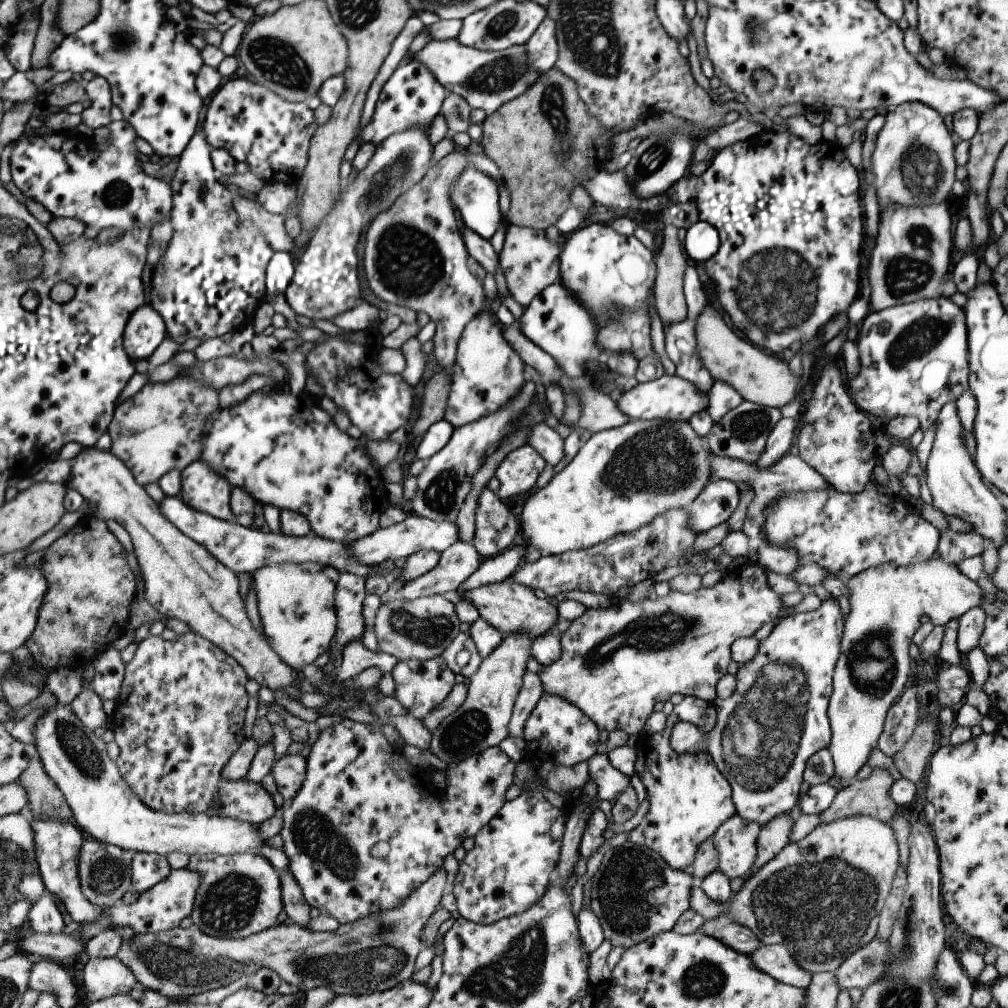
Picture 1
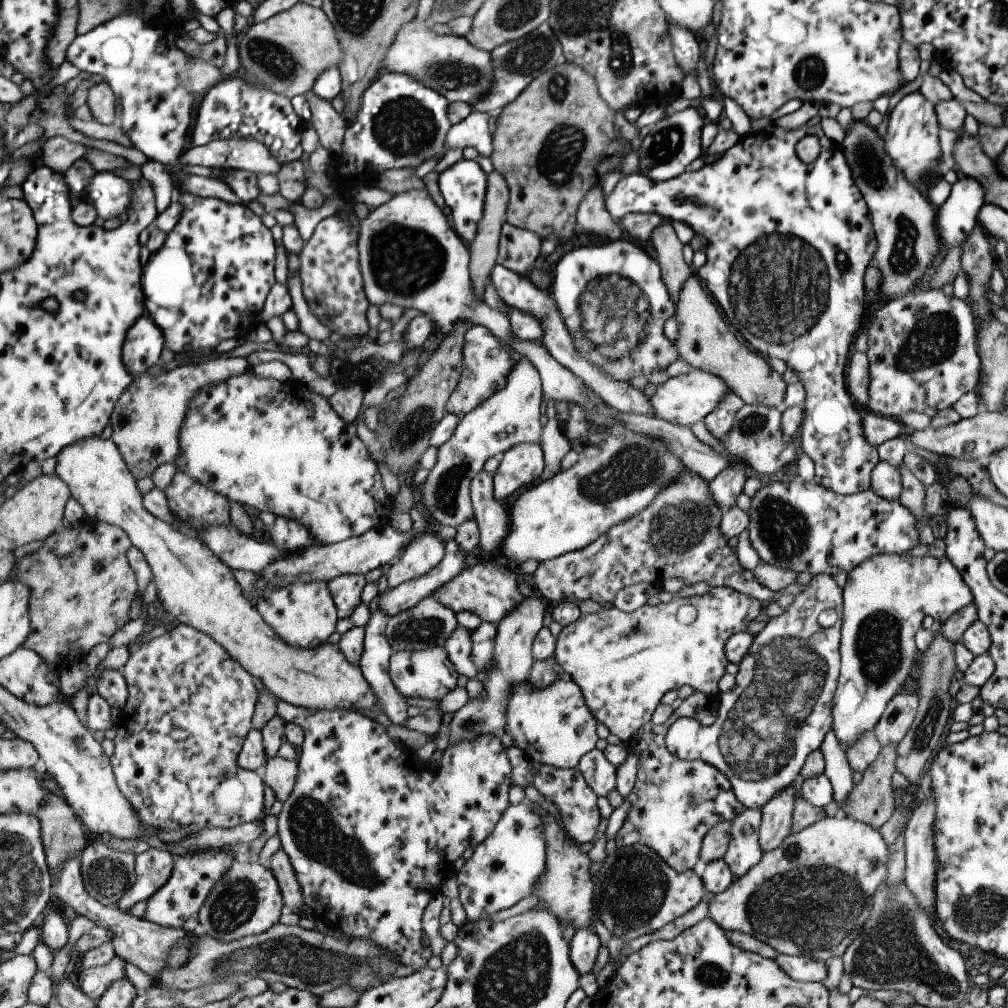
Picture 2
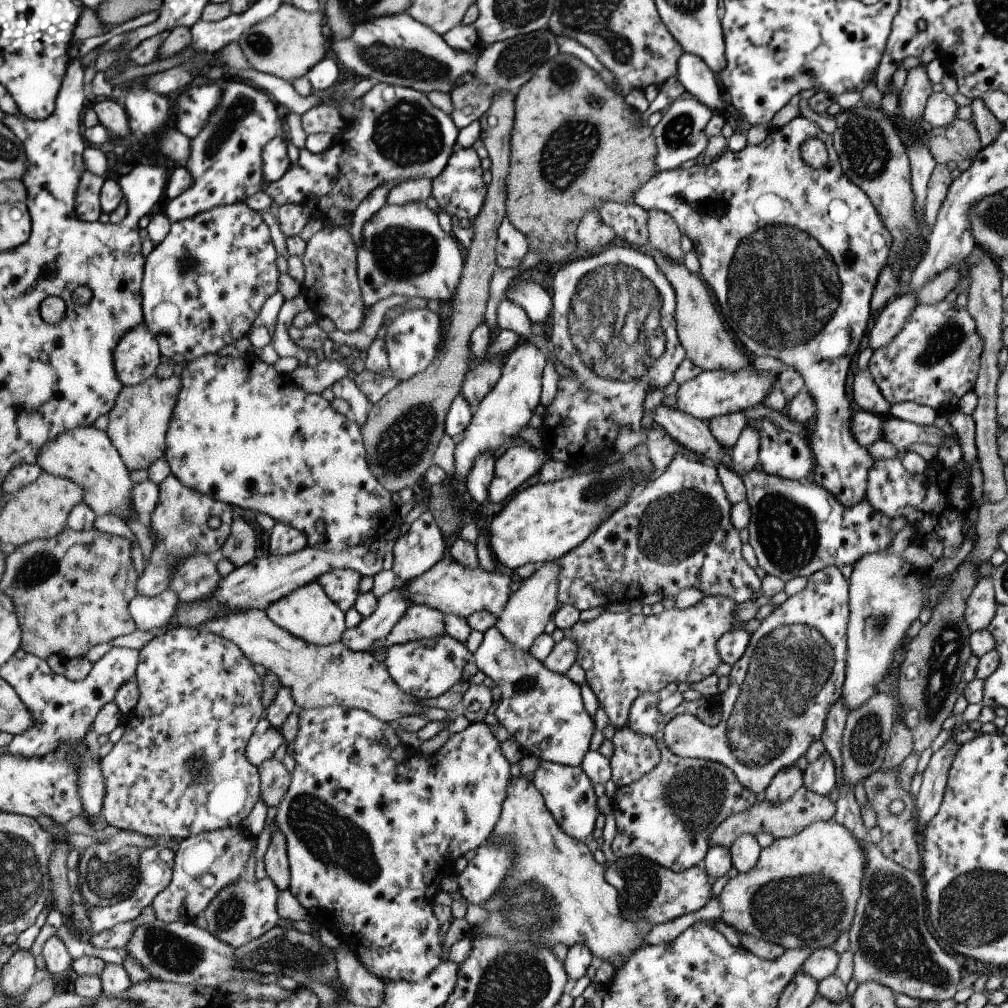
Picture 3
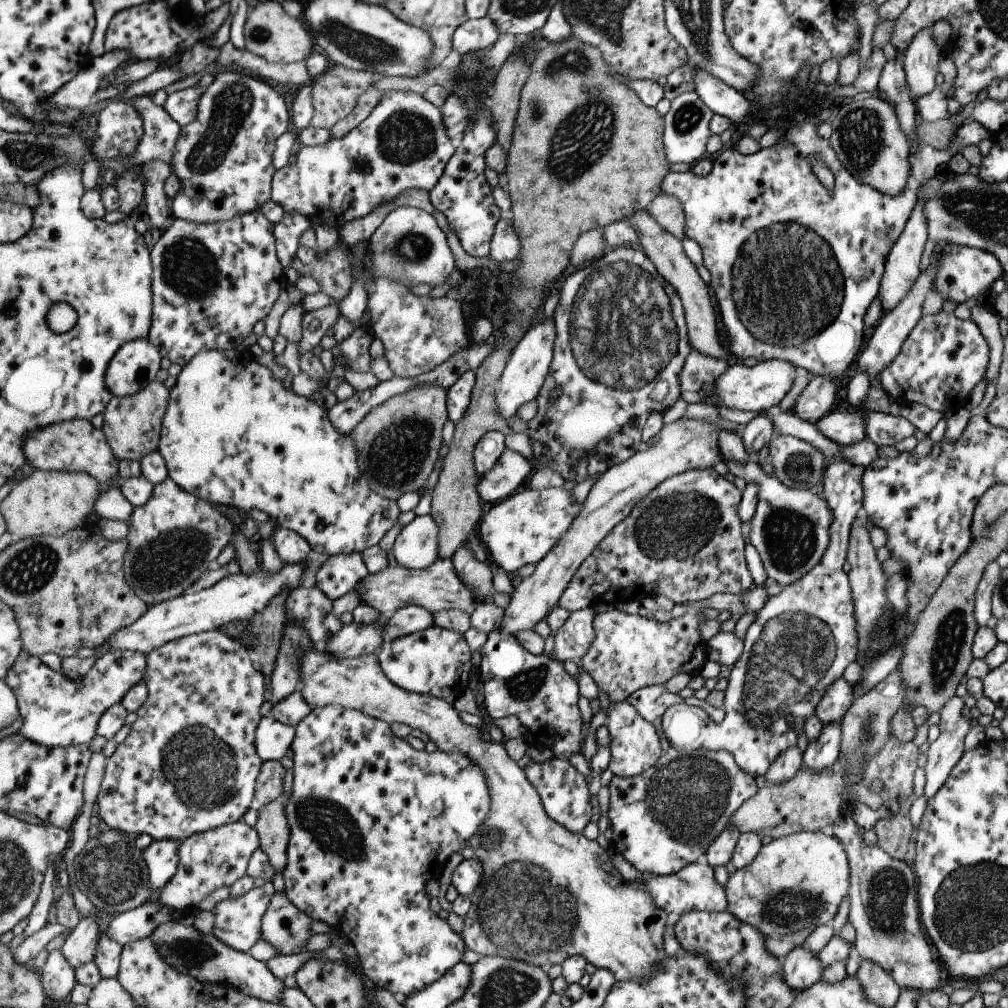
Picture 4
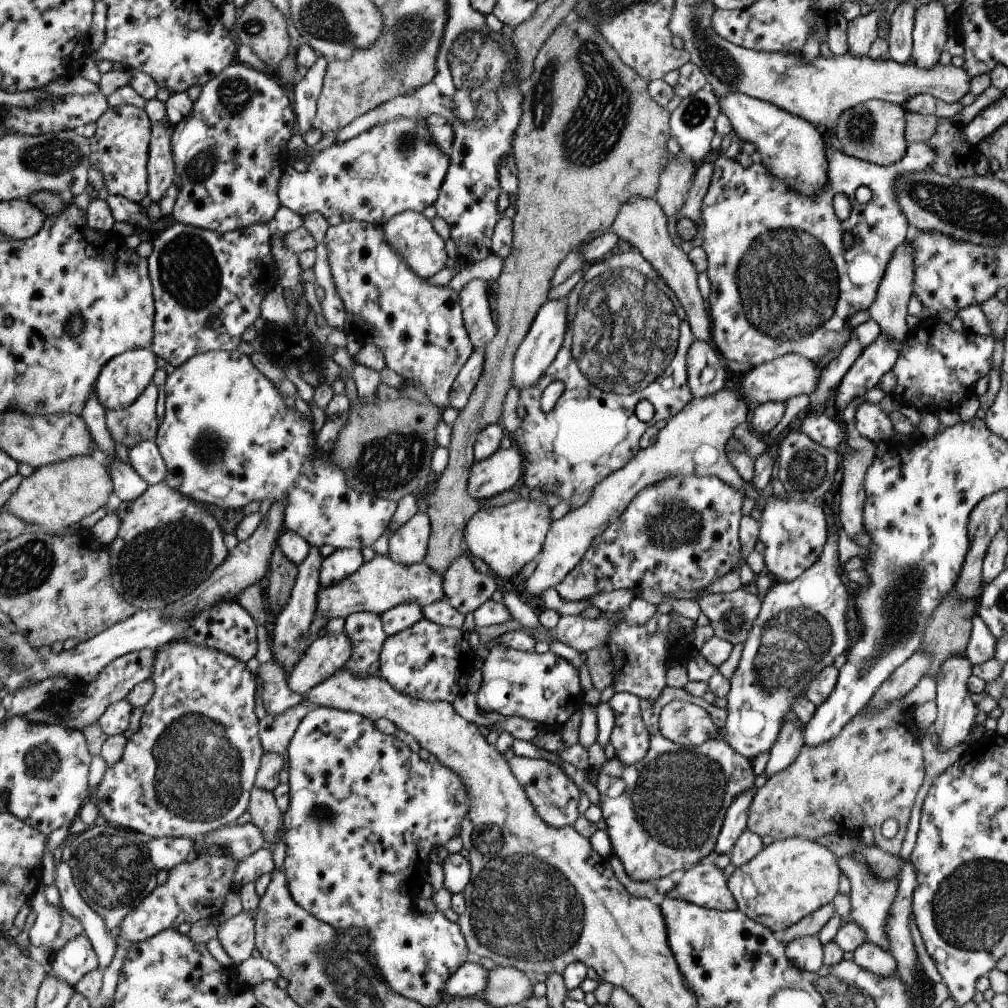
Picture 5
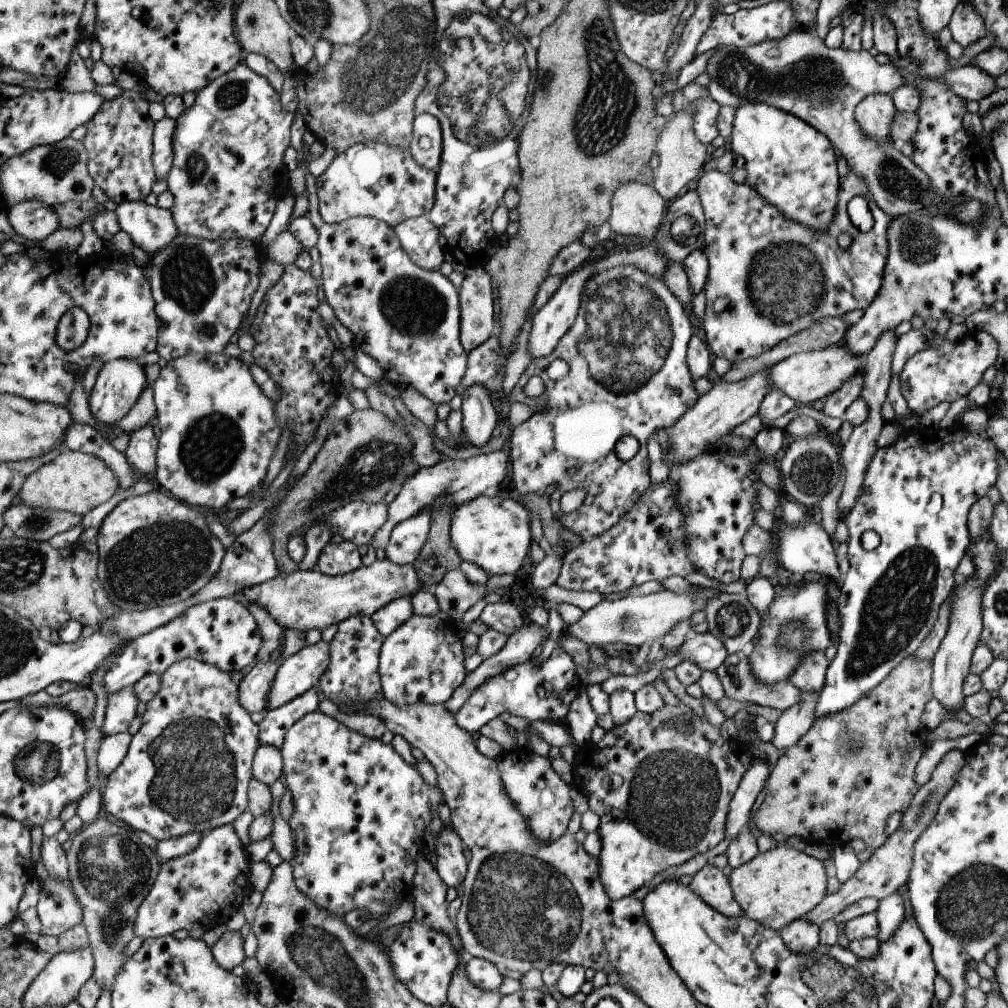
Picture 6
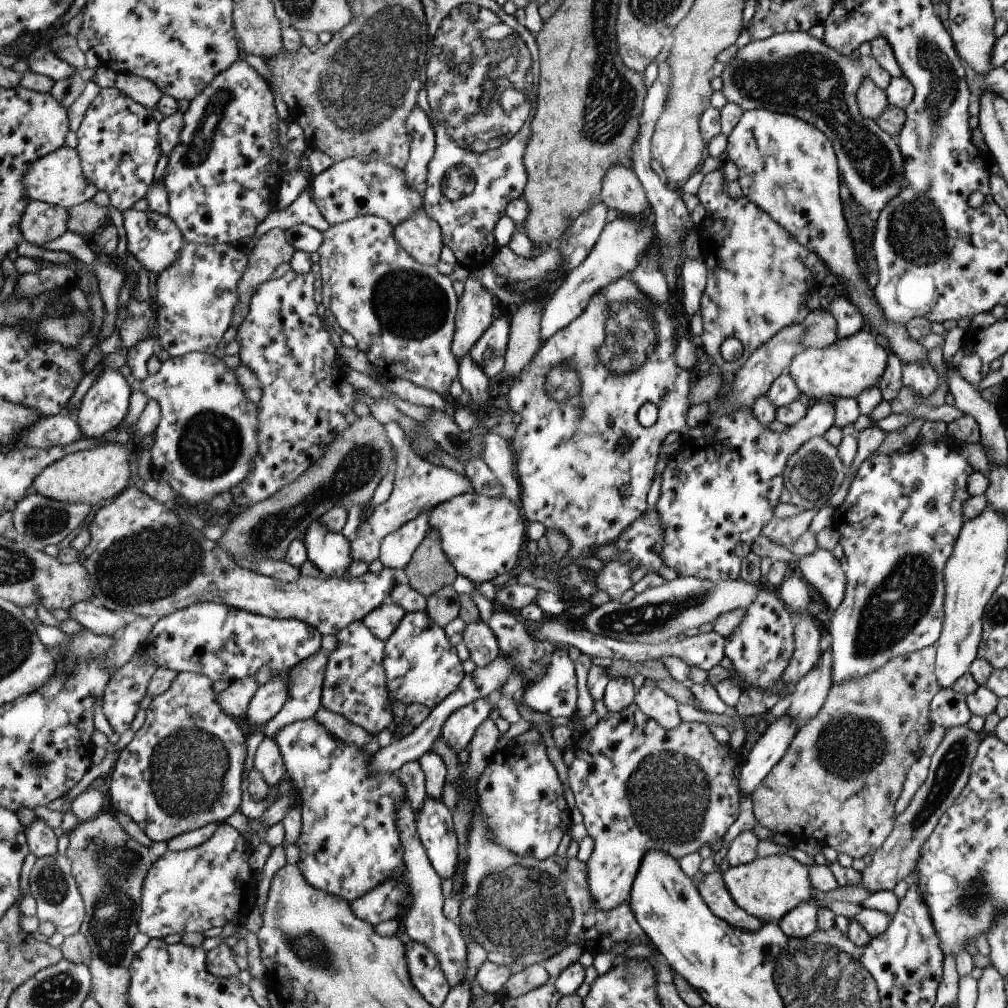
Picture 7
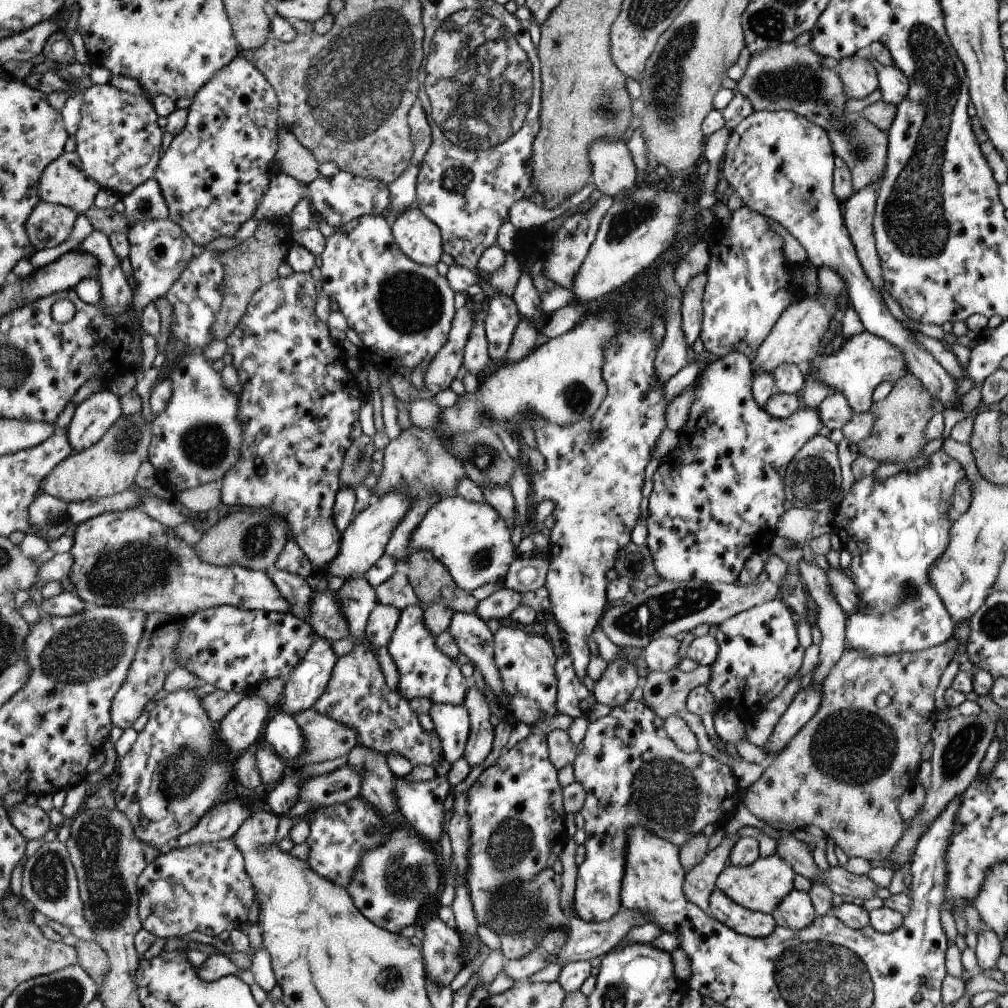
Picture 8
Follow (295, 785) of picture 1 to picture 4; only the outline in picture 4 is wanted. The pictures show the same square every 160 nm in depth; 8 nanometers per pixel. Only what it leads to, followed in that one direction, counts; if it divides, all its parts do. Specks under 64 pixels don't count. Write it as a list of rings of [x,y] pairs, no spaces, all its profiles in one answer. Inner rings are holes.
[[[277,759],[266,761],[262,766],[262,772],[258,776],[256,785],[256,804],[265,806],[283,794],[283,782],[285,782],[285,768]]]

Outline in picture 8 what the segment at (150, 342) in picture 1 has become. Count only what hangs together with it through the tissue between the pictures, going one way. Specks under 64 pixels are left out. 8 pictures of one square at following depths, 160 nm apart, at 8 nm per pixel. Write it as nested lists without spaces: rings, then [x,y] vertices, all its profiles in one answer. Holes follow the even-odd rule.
[[[109,388],[90,396],[75,413],[67,427],[67,434],[75,453],[90,449],[123,415],[121,400]]]

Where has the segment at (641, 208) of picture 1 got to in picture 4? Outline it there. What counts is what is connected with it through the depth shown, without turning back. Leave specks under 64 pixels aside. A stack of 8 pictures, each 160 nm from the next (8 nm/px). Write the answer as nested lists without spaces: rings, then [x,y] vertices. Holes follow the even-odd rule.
[[[967,121],[958,126],[952,134],[952,143],[950,147],[936,149],[921,143],[918,147],[913,147],[909,154],[910,171],[907,177],[904,189],[895,196],[887,196],[875,190],[872,186],[864,185],[856,181],[852,174],[843,166],[840,160],[837,160],[833,148],[827,139],[817,136],[817,128],[808,124],[794,123],[792,127],[787,126],[783,134],[783,142],[777,142],[765,149],[759,149],[753,154],[743,156],[733,149],[725,149],[725,146],[712,159],[712,167],[709,174],[704,177],[696,177],[690,170],[684,173],[668,172],[661,181],[660,192],[673,195],[679,199],[684,212],[684,236],[697,243],[702,254],[702,265],[710,274],[711,292],[717,304],[717,312],[721,316],[721,324],[727,334],[727,346],[732,361],[742,361],[744,358],[752,356],[757,362],[779,359],[790,362],[795,368],[800,366],[804,368],[809,376],[812,375],[831,375],[841,381],[841,376],[845,369],[856,358],[855,354],[859,351],[863,338],[863,313],[871,300],[878,296],[879,281],[884,269],[884,262],[887,253],[891,250],[893,244],[916,203],[916,194],[918,188],[930,178],[936,176],[936,170],[939,165],[945,165],[949,158],[955,153],[961,151],[964,146],[970,144],[978,145],[983,140],[990,140],[993,134],[978,122]],[[809,159],[819,159],[825,163],[825,166],[834,174],[834,185],[831,190],[825,188],[815,173],[811,170]],[[840,457],[831,459],[823,473],[821,490],[822,498],[827,503],[827,508],[831,511],[832,519],[829,525],[829,542],[821,555],[818,563],[811,567],[803,576],[800,576],[795,582],[782,587],[782,590],[774,596],[768,597],[764,602],[764,605],[754,614],[753,621],[748,626],[744,638],[742,639],[742,651],[739,658],[732,664],[728,677],[726,678],[726,689],[724,690],[724,719],[720,723],[714,723],[707,715],[706,712],[698,706],[687,704],[686,702],[679,702],[679,704],[673,704],[667,707],[662,714],[660,720],[660,727],[662,730],[662,736],[666,739],[669,746],[677,749],[680,752],[687,752],[688,754],[697,749],[707,750],[726,750],[731,753],[734,761],[739,768],[742,768],[747,774],[750,774],[753,778],[757,776],[764,776],[767,767],[770,766],[772,760],[785,750],[785,748],[795,745],[797,734],[802,732],[802,724],[804,718],[814,714],[814,708],[816,702],[823,696],[823,691],[833,682],[842,676],[843,669],[849,662],[855,661],[857,656],[857,638],[856,638],[856,622],[854,619],[854,608],[851,600],[851,593],[848,583],[848,576],[841,569],[841,565],[846,560],[846,548],[848,545],[848,534],[850,531],[851,523],[855,518],[855,515],[861,512],[862,501],[862,488],[860,485],[860,476],[863,474],[864,467],[859,465],[853,465],[849,460],[843,460]]]

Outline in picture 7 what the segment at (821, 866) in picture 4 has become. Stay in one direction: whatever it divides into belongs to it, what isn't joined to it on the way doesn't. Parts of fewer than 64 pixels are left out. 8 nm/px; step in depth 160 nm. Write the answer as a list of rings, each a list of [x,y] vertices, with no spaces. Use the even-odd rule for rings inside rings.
[[[772,854],[763,858],[756,856],[747,864],[728,867],[721,873],[721,878],[733,902],[763,923],[777,924],[786,912],[794,909],[801,902],[813,902],[817,908],[825,906],[835,916],[844,916],[847,919],[852,919],[862,909],[860,904],[855,902],[827,902],[814,899],[811,895],[813,886],[809,882],[809,872],[806,866],[787,854]]]

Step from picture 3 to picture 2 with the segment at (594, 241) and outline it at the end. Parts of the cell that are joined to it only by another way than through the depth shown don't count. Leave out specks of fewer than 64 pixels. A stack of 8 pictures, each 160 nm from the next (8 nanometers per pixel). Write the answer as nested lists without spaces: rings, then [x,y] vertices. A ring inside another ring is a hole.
[[[600,185],[591,187],[578,204],[576,210],[577,228],[590,236],[608,238],[608,240],[619,239],[619,224],[614,221],[604,205]]]

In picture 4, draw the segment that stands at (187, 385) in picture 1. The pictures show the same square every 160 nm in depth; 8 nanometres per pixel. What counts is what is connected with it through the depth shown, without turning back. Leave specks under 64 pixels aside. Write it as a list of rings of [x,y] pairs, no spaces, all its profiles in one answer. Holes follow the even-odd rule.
[[[158,381],[133,396],[112,397],[103,413],[103,429],[106,431],[107,442],[119,459],[140,462],[146,454],[158,450],[169,401],[170,390]]]

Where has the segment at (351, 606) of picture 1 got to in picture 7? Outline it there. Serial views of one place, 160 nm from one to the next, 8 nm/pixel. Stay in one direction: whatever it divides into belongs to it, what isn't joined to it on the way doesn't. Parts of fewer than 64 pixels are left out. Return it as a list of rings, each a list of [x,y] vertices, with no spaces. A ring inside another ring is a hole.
[[[319,521],[313,522],[303,540],[308,550],[308,560],[322,576],[341,578],[351,566],[351,544],[339,532],[327,532]]]

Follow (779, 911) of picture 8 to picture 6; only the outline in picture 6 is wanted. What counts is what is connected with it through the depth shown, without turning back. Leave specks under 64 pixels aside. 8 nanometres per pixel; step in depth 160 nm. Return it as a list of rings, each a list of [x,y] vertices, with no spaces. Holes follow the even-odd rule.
[[[803,917],[793,919],[779,929],[781,940],[789,951],[801,954],[813,953],[819,943],[818,926]]]

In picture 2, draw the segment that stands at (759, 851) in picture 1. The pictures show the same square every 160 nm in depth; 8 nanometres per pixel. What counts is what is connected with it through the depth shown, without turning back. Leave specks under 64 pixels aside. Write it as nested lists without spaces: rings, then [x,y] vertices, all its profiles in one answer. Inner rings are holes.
[[[786,786],[760,806],[758,843],[762,851],[773,850],[790,832],[794,803],[793,786]]]

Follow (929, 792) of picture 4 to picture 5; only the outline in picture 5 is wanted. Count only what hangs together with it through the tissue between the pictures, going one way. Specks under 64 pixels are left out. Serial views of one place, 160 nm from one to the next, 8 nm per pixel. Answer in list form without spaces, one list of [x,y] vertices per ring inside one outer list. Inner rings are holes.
[[[949,655],[936,672],[935,702],[936,719],[934,720],[935,734],[939,739],[938,751],[949,750],[955,744],[968,740],[969,727],[974,724],[977,712],[976,705],[969,699],[966,689],[967,679],[971,676],[972,665],[965,655]]]

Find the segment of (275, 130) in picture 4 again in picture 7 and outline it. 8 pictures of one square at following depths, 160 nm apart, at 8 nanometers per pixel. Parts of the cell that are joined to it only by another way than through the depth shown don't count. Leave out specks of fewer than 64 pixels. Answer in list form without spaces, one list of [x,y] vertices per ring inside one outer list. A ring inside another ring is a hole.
[[[239,59],[230,69],[222,72],[198,97],[189,102],[189,107],[184,113],[185,126],[181,135],[181,142],[170,154],[164,171],[163,181],[170,196],[170,209],[168,215],[177,223],[187,243],[200,245],[214,245],[217,243],[240,243],[243,238],[254,238],[259,224],[276,209],[279,188],[285,173],[284,156],[281,154],[279,142],[279,120],[276,96],[273,86],[262,74],[259,74],[246,59]]]

